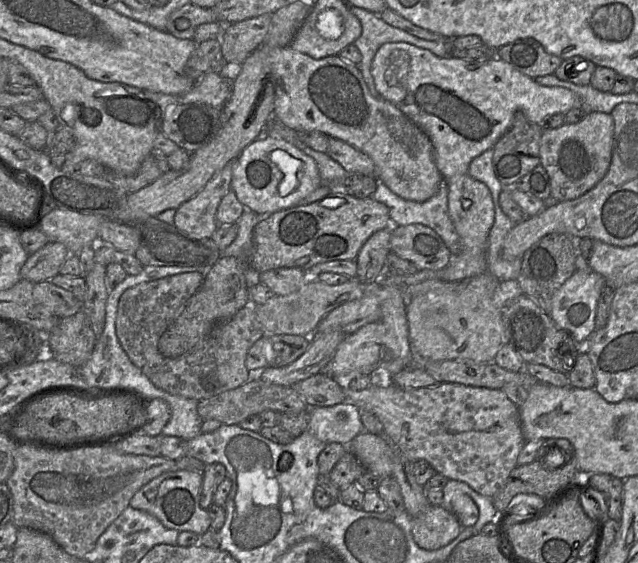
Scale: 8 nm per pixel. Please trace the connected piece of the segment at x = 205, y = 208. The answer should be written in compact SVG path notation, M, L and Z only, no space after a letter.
M232 163L227 164L214 175L198 194L177 208L173 225L193 238L211 238L219 226L216 220L218 206L223 197L231 190L231 180Z

